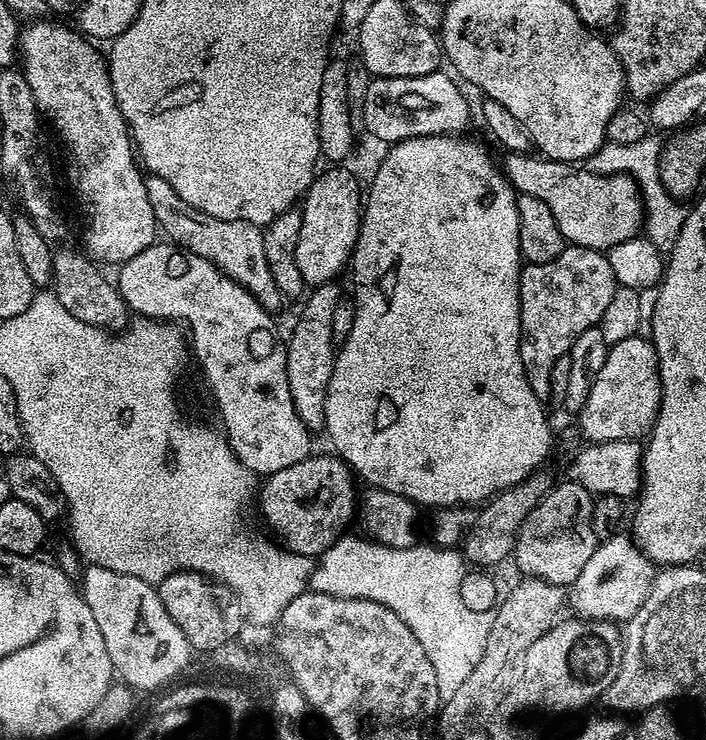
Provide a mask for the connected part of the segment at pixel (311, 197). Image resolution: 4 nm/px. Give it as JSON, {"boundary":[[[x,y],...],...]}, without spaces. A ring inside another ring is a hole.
{"boundary":[[[328,166],[324,173],[317,175],[307,192],[302,197],[304,209],[299,213],[302,218],[302,230],[298,234],[298,250],[296,265],[302,274],[305,285],[330,284],[337,279],[340,271],[349,267],[352,252],[356,249],[360,233],[360,218],[362,215],[362,184],[356,181],[352,172],[347,172],[344,166]]]}

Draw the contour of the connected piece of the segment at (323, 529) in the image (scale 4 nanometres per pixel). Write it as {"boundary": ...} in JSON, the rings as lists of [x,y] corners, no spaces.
{"boundary":[[[309,454],[302,462],[294,462],[294,466],[286,466],[286,470],[272,472],[259,485],[258,488],[258,508],[264,515],[266,523],[272,527],[271,535],[277,541],[282,542],[283,547],[289,552],[296,552],[300,556],[309,558],[319,557],[321,553],[327,551],[336,540],[345,535],[348,523],[352,516],[358,512],[358,492],[356,496],[357,477],[351,468],[344,463],[339,455],[316,456]]]}

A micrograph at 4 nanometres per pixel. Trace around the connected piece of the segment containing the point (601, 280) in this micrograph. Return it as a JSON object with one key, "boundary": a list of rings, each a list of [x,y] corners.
{"boundary":[[[565,247],[554,262],[541,264],[525,263],[520,270],[520,357],[526,374],[526,382],[530,382],[530,390],[541,402],[552,396],[550,374],[554,370],[554,362],[568,355],[572,343],[586,330],[599,325],[602,314],[606,314],[606,306],[614,299],[617,290],[614,270],[610,270],[610,262],[603,251],[595,248]]]}

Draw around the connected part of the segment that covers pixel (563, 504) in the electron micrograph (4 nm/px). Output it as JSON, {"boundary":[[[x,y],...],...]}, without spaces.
{"boundary":[[[567,482],[549,487],[549,490],[530,510],[522,522],[520,533],[516,536],[514,561],[528,578],[545,580],[551,584],[571,586],[582,574],[582,566],[594,554],[598,541],[594,538],[592,521],[593,493],[587,492],[581,484]]]}

